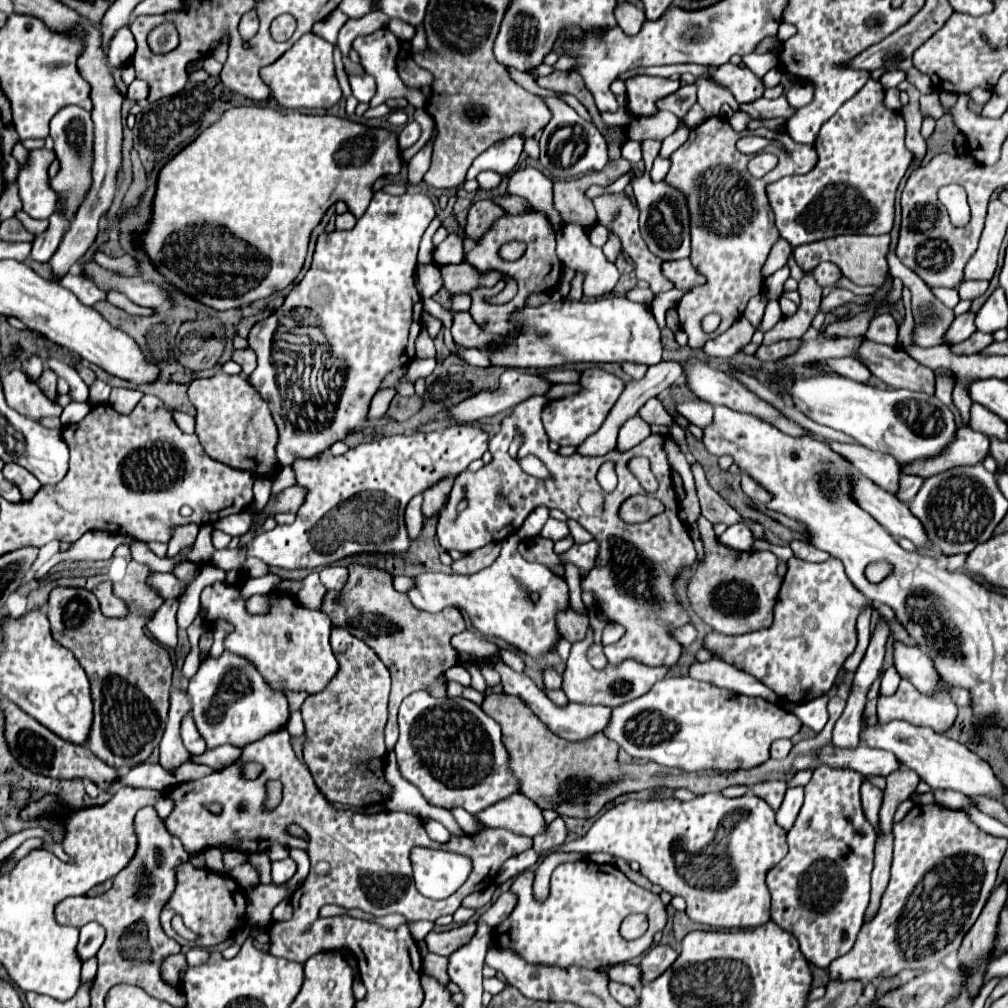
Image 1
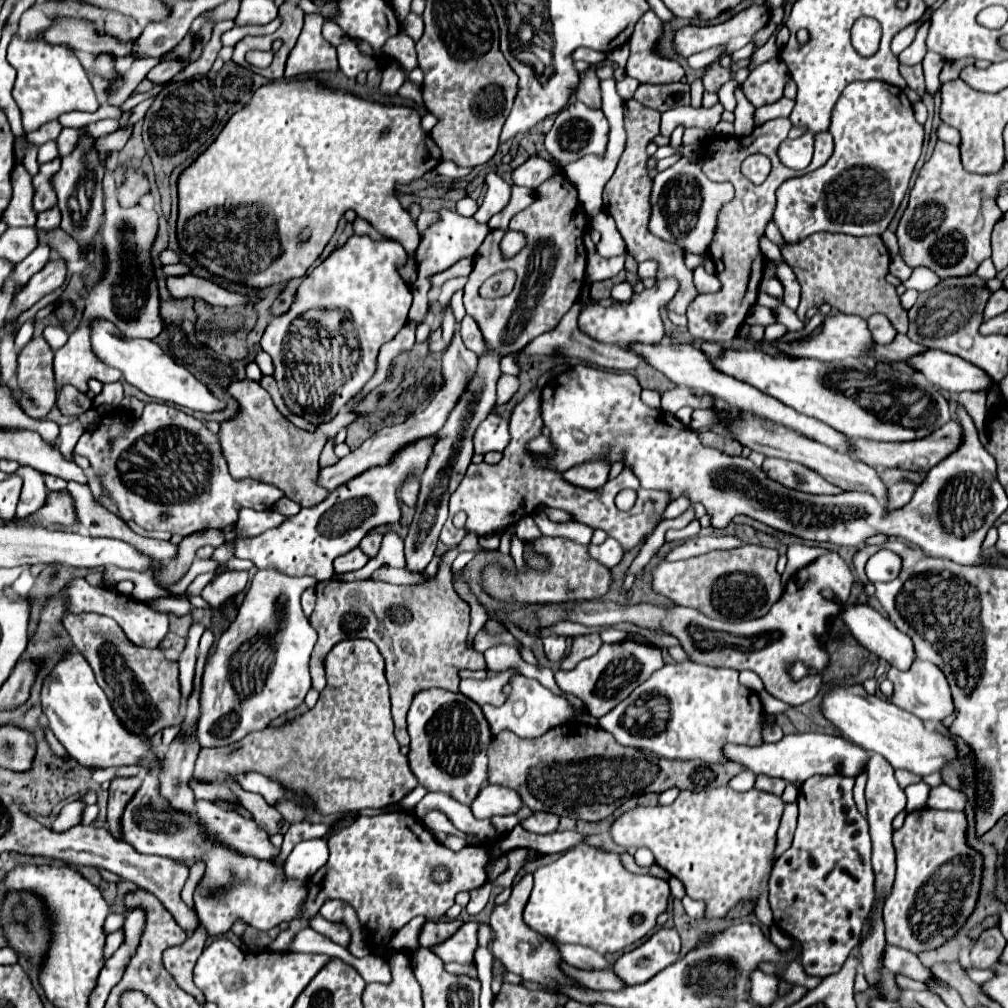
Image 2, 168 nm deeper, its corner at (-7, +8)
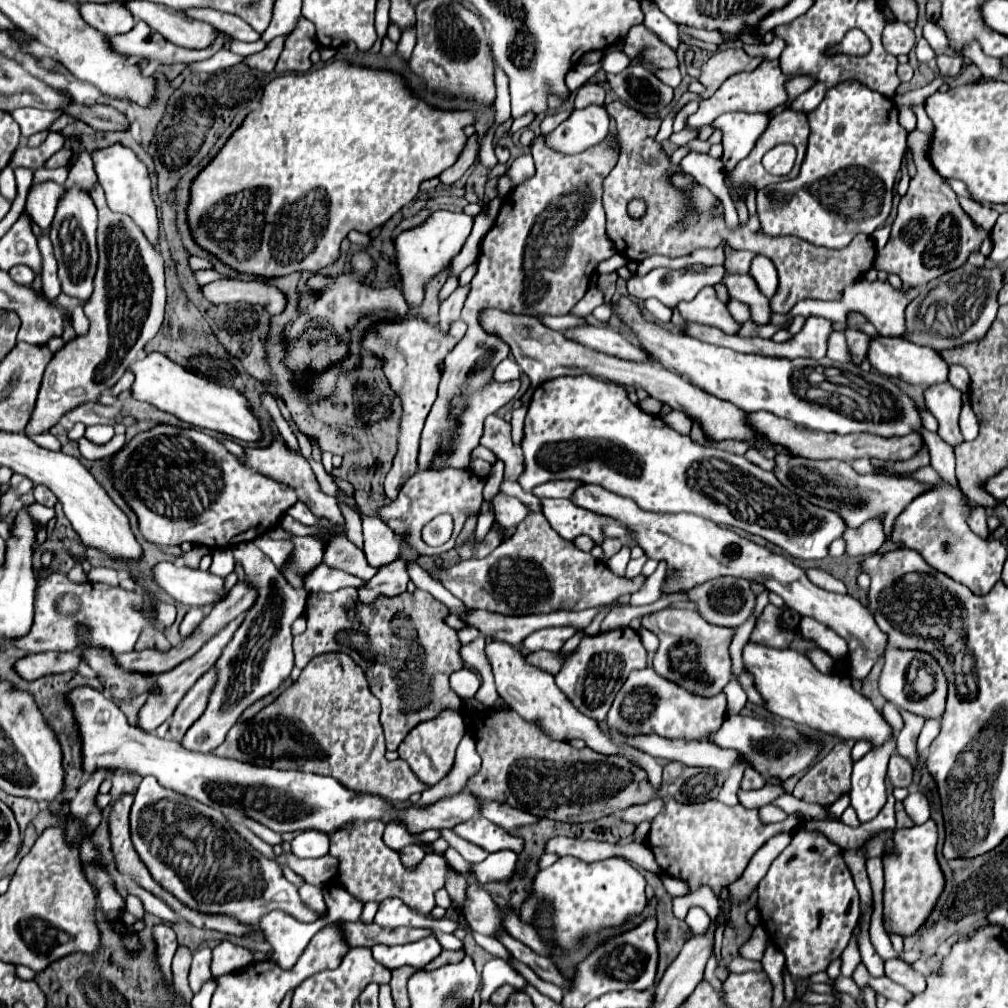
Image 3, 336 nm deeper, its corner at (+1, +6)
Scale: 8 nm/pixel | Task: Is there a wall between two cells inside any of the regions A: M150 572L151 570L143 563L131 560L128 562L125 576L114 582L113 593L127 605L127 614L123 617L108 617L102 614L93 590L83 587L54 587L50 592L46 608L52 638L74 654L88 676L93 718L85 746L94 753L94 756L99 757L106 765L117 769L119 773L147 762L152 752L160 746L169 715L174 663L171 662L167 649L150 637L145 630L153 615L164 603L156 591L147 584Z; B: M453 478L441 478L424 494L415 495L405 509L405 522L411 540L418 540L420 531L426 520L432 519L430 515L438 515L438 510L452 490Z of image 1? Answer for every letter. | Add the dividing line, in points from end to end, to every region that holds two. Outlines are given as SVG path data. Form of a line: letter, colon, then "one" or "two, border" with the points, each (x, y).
A: one
B: two, border (423, 494), (421, 511), (427, 519)

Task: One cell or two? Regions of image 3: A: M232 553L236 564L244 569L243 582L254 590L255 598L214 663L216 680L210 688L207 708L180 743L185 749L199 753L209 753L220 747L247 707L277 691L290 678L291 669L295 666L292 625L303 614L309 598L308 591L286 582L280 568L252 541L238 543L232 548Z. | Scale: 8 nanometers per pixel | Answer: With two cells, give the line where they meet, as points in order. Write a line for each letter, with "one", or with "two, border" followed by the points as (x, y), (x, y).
A: one

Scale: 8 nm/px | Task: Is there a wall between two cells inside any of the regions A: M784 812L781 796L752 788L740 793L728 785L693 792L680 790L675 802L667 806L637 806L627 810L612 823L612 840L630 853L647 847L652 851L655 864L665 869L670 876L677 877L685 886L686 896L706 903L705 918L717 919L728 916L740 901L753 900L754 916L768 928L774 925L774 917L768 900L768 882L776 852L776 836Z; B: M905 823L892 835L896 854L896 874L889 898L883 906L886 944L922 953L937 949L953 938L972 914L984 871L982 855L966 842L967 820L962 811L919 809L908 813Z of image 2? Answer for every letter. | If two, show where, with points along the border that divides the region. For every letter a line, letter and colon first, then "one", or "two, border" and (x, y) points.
A: one
B: one

